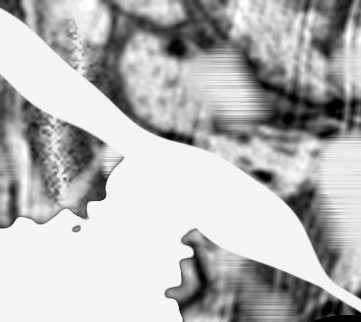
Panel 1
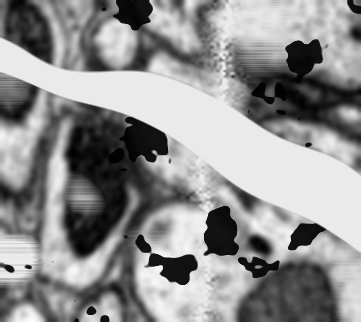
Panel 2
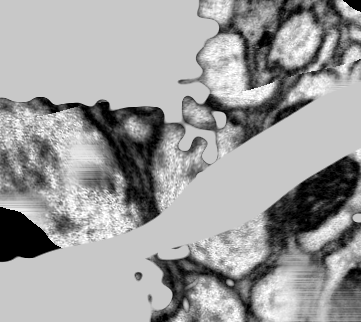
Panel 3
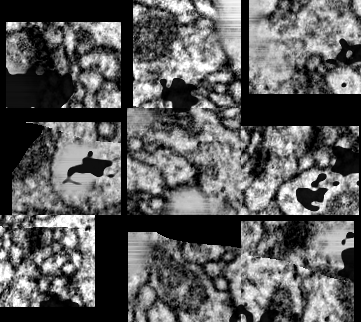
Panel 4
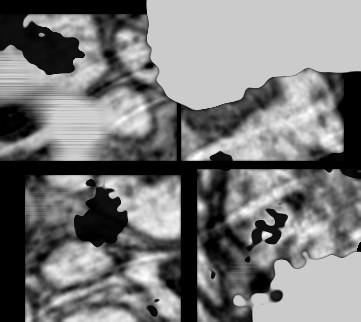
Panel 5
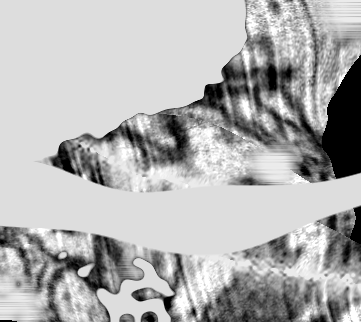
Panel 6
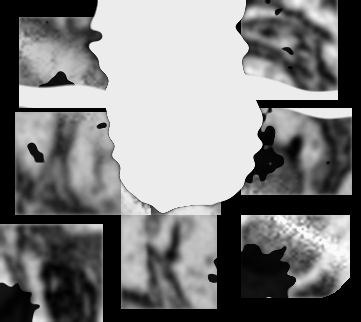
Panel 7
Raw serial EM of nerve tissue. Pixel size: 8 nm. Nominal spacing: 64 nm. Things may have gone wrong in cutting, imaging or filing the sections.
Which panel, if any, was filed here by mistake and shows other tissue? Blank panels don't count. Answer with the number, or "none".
4

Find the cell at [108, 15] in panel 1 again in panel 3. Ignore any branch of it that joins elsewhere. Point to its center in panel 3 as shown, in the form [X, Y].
[275, 296]

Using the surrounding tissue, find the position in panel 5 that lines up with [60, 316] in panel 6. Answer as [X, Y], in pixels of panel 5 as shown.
[45, 283]

